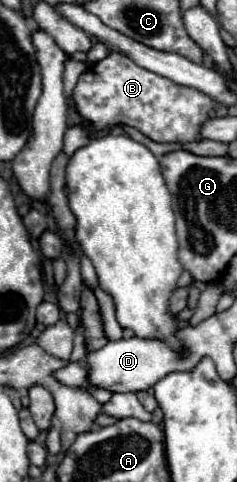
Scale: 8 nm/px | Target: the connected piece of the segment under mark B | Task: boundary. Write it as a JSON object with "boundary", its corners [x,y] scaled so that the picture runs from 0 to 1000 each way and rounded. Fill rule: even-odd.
{"boundary":[[[473,108],[456,120],[422,124],[414,133],[397,133],[388,141],[371,141],[354,154],[338,154],[329,162],[329,174],[304,191],[304,207],[312,207],[312,220],[338,237],[346,249],[363,249],[371,257],[354,261],[295,261],[270,278],[270,320],[287,328],[304,328],[304,320],[363,303],[380,295],[380,270],[464,270],[481,261],[506,261],[506,257],[532,257],[532,261],[557,261],[574,270],[591,270],[608,282],[641,286],[650,295],[810,295],[810,290],[844,290],[835,282],[835,270],[852,261],[852,253],[878,245],[878,232],[895,228],[903,220],[903,207],[869,195],[852,195],[844,187],[827,183],[802,183],[802,178],[759,178],[675,154],[650,154],[582,133],[565,133],[540,116],[506,112],[506,108]]]}

